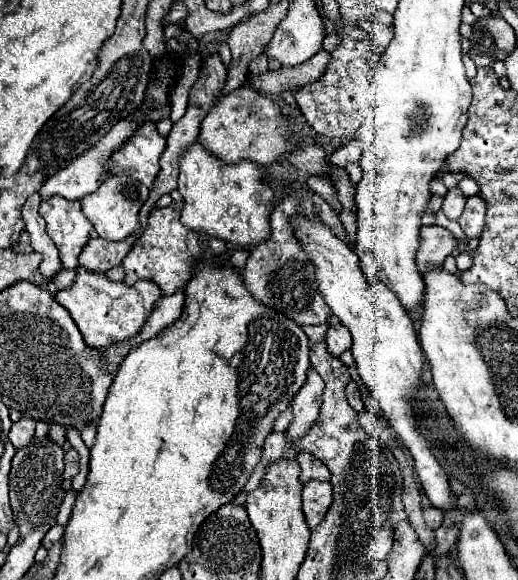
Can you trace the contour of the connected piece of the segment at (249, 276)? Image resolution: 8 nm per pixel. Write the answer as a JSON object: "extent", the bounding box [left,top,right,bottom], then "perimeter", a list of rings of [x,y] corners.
{"extent":[242,194,332,324],"perimeter":[[[292,194],[284,196],[284,200],[274,208],[270,216],[272,234],[268,240],[260,242],[258,246],[250,248],[250,256],[246,262],[246,268],[242,272],[246,288],[250,288],[252,296],[264,302],[266,306],[290,316],[296,324],[326,324],[332,316],[330,308],[322,300],[314,276],[314,264],[298,238],[294,236],[292,220],[300,210],[300,200]]]}

